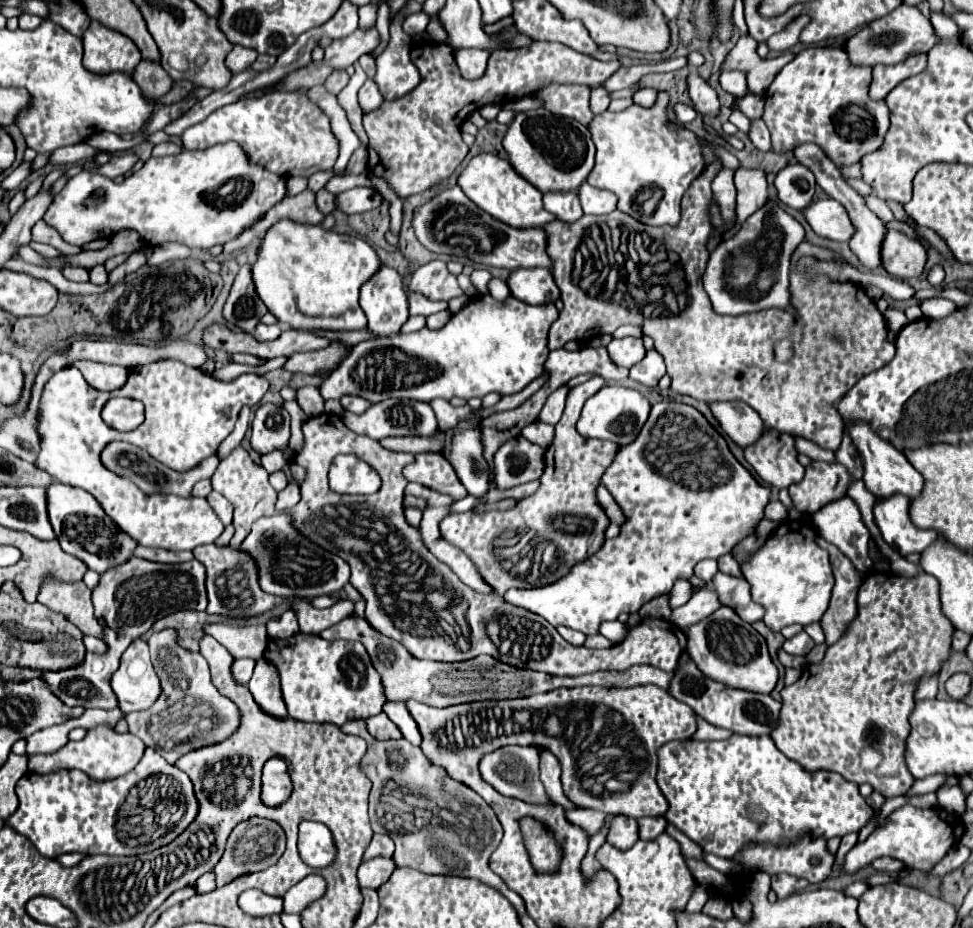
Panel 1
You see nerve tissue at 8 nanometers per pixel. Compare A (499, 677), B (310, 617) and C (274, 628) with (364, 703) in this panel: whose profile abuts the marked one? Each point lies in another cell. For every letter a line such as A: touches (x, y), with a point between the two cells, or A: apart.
A: touches (367, 654)
B: touches (309, 633)
C: touches (283, 638)

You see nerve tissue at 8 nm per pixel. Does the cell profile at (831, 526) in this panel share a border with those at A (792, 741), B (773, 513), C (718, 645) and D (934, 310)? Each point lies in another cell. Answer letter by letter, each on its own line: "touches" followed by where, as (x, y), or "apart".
A: touches (860, 514)
B: apart
C: apart
D: apart

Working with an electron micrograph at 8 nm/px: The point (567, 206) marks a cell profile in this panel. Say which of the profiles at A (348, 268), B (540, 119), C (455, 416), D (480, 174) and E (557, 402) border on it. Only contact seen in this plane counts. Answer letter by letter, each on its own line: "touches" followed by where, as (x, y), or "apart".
A: apart
B: touches (560, 191)
C: apart
D: touches (546, 208)
E: apart

